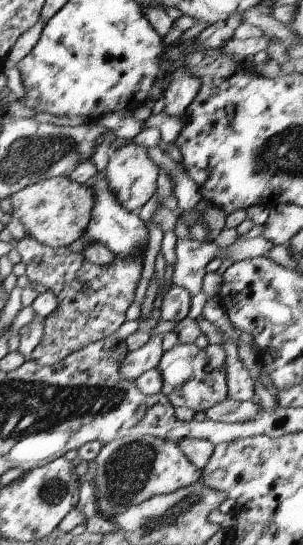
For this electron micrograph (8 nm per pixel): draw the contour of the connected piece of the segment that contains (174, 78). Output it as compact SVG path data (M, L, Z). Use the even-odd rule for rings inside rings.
M179 66L169 74L169 84L163 90L163 114L181 116L185 114L191 100L197 96L199 80L191 76L185 66Z

